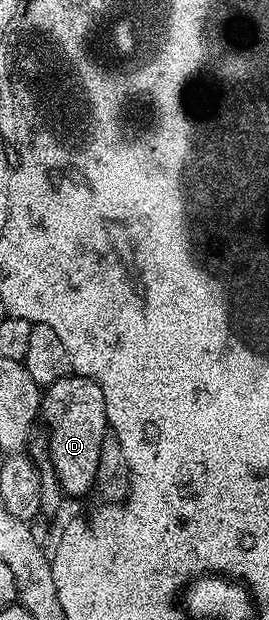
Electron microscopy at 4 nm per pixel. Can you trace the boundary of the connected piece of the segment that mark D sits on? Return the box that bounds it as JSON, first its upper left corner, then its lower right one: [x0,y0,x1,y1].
[40,374,109,497]

